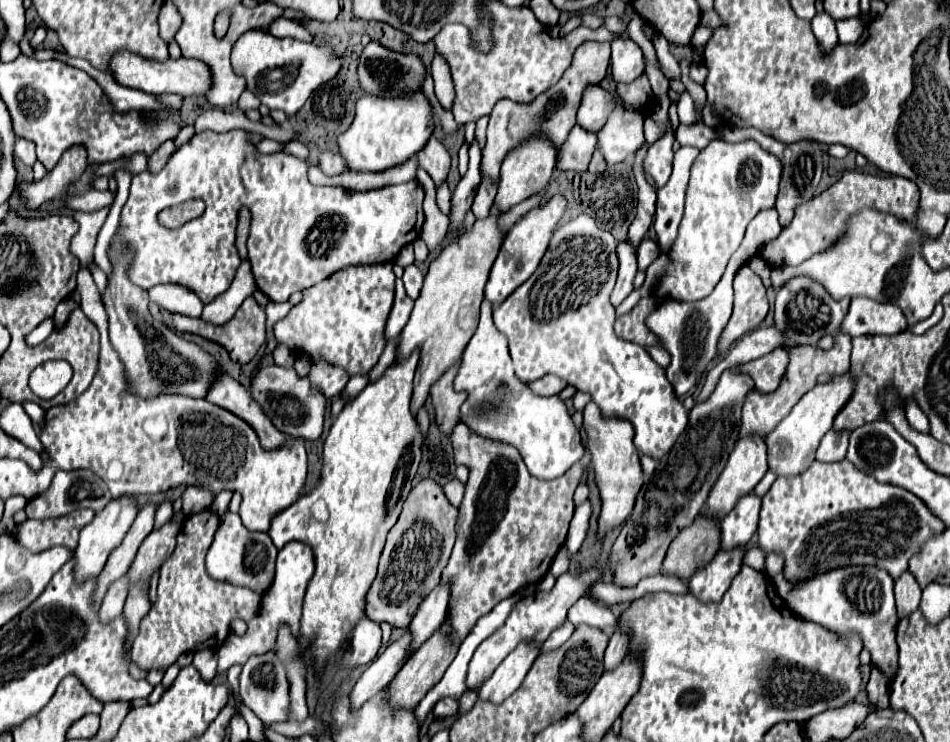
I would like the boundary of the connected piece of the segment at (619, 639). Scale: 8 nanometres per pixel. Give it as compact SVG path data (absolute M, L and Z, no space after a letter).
M623 630L615 632L609 640L609 646L605 650L605 660L603 660L603 666L605 666L605 672L609 672L611 668L617 668L623 658L627 656L627 648L629 648L629 638Z

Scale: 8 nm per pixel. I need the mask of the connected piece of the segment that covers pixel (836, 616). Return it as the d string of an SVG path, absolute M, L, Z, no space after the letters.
M875 566L839 568L795 586L791 586L783 578L783 574L777 574L773 578L773 584L777 588L777 594L787 602L787 606L795 614L803 616L805 620L817 622L833 632L839 632L843 636L851 634L859 636L863 648L869 650L871 654L871 664L875 664L887 676L887 680L895 676L895 660L899 658L899 650L895 648L895 628L897 628L897 610L893 596L895 580L885 570Z

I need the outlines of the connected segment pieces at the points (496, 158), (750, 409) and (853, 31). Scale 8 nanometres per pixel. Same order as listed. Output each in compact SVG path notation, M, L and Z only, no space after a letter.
M585 42L575 50L573 64L563 74L563 78L549 88L549 92L539 94L535 100L531 100L531 104L515 104L513 100L499 100L499 104L495 104L489 118L481 172L489 178L499 178L499 168L503 164L503 158L513 148L523 144L527 138L543 136L549 138L551 144L557 144L559 148L567 140L569 130L575 126L575 114L581 102L583 88L591 82L601 82L605 78L609 66L609 54L611 54L611 46L607 42Z
M837 334L835 346L831 350L821 350L819 346L785 346L789 354L789 364L785 368L785 374L773 392L759 392L755 386L747 392L743 400L743 412L741 412L741 426L739 426L739 438L743 436L765 436L769 434L795 406L795 402L809 392L821 374L829 376L843 376L849 370L849 354L851 354L851 338L847 334Z
M851 18L851 20L839 20L837 22L837 32L839 32L839 40L845 44L855 42L861 32L863 32L863 22L861 18Z

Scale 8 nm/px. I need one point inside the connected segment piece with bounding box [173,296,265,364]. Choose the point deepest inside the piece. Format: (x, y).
(243, 335)

